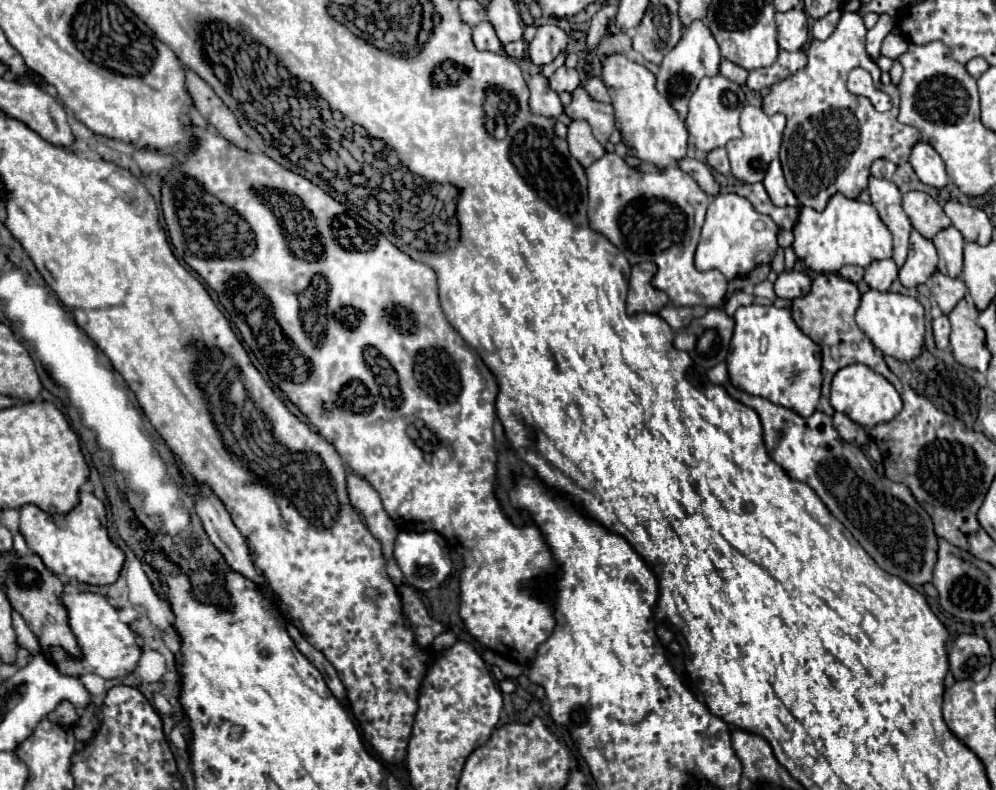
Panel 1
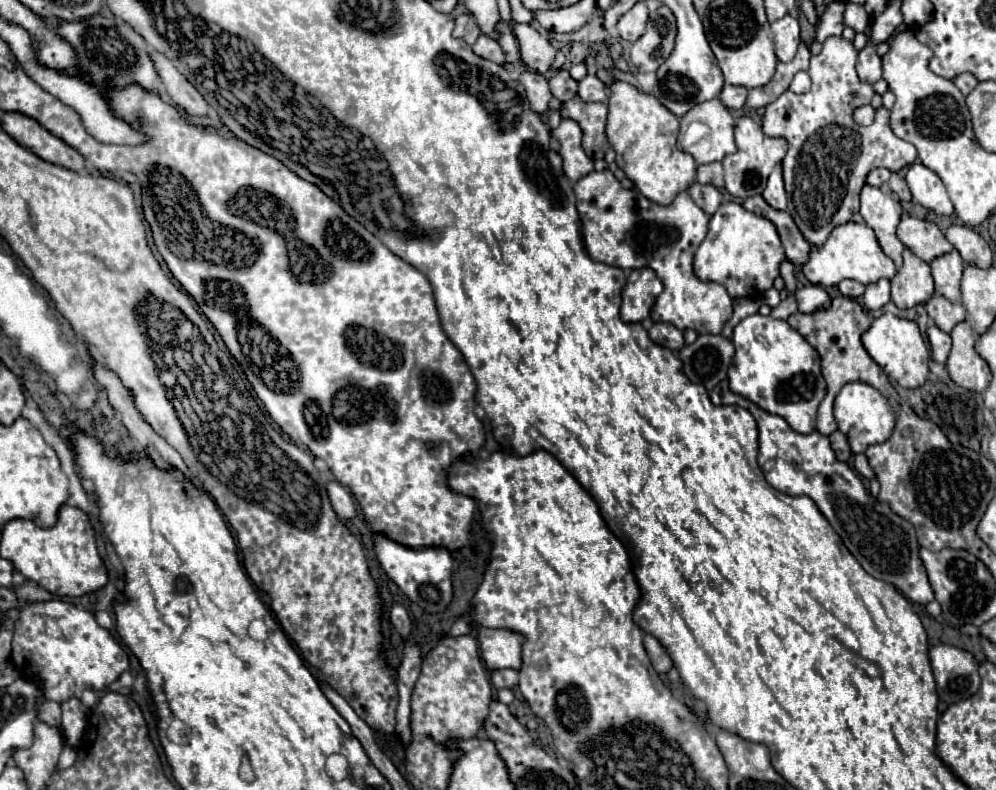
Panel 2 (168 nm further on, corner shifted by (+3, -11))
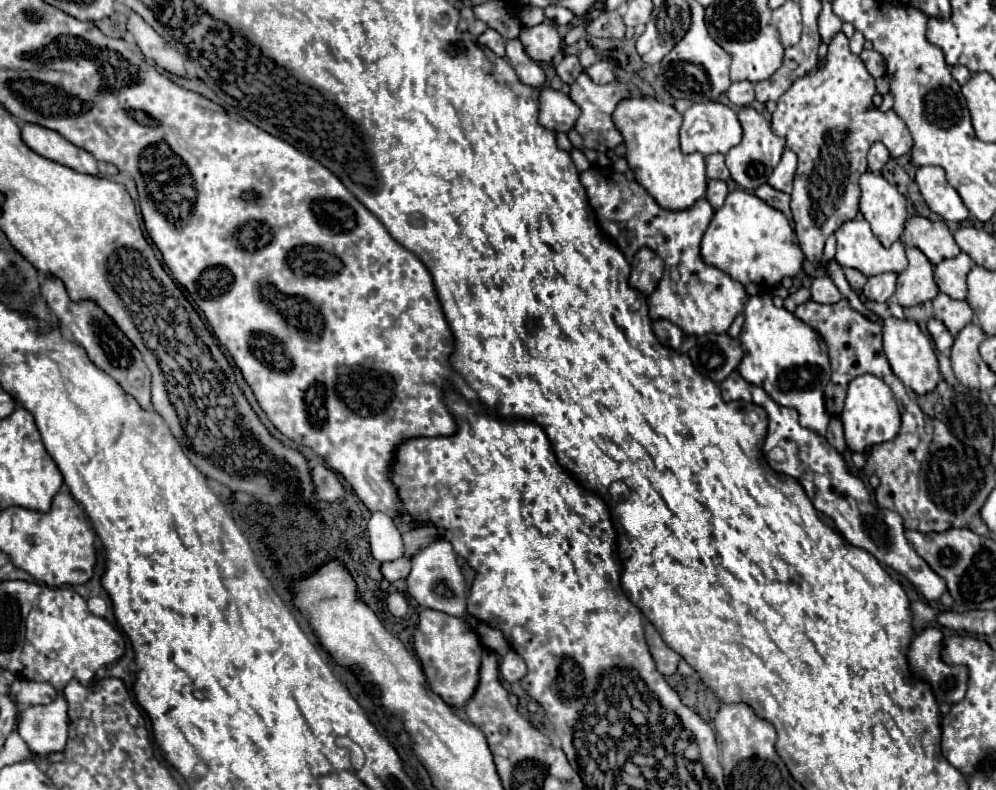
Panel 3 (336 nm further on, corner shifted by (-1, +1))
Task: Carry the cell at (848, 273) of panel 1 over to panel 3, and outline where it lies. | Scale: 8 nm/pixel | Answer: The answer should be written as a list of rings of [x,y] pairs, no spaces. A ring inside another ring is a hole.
[[[845,268],[845,278],[847,278],[847,282],[851,284],[851,288],[853,290],[857,290],[857,292],[861,292],[861,288],[865,286],[865,282],[867,282],[867,276],[863,276],[859,270],[855,270],[855,268]]]

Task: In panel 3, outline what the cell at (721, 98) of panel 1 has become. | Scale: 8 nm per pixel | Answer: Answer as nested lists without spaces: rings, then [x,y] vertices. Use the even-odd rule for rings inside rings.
[[[707,100],[707,102],[695,102],[685,114],[683,114],[683,126],[681,126],[681,150],[685,154],[689,152],[701,152],[703,156],[709,154],[727,154],[733,146],[741,142],[741,124],[737,120],[737,112],[721,102]]]

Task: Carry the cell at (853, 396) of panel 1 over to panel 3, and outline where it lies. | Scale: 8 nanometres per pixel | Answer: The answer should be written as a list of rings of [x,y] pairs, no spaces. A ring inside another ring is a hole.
[[[863,374],[863,376],[857,376],[855,380],[849,382],[841,420],[845,426],[847,446],[853,452],[863,452],[879,442],[895,438],[899,432],[899,426],[901,426],[899,406],[897,406],[897,400],[895,400],[891,388],[881,378],[877,378],[873,374]]]

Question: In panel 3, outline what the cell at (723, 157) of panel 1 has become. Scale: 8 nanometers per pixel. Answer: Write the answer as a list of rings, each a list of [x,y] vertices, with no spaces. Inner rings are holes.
[[[723,154],[705,156],[705,164],[707,164],[707,178],[719,178],[719,180],[727,180],[729,178],[729,170],[725,166]]]

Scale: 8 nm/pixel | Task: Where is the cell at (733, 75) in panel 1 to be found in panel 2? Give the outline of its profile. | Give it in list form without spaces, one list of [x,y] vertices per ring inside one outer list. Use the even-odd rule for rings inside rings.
[[[725,84],[721,94],[719,94],[719,100],[723,102],[723,106],[727,106],[729,110],[739,110],[745,106],[745,100],[747,100],[747,90],[743,86],[729,86]]]

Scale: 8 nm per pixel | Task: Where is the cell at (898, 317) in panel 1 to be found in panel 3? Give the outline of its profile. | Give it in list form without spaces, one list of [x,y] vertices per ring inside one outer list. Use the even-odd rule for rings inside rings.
[[[885,318],[883,320],[883,350],[885,356],[891,364],[891,370],[895,372],[895,376],[913,392],[917,394],[925,394],[931,392],[941,374],[939,374],[939,364],[937,364],[937,356],[935,356],[935,348],[929,342],[929,338],[921,332],[919,324],[913,320],[899,320],[899,318]]]

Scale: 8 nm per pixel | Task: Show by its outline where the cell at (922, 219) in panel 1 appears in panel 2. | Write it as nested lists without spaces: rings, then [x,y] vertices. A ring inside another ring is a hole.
[[[903,216],[897,226],[897,236],[909,248],[915,256],[919,256],[923,262],[931,262],[933,258],[947,254],[953,250],[953,246],[947,242],[945,234],[937,228],[937,224],[919,220],[915,216]]]

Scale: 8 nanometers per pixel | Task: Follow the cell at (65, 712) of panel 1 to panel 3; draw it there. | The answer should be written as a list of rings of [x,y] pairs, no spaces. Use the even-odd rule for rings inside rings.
[[[17,678],[11,684],[11,692],[15,694],[15,698],[21,706],[49,704],[57,698],[57,690],[53,686],[49,686],[47,682],[33,682],[27,678]]]

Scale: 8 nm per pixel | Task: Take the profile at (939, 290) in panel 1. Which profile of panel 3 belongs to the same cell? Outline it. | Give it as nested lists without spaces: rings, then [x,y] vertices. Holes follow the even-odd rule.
[[[941,292],[933,298],[933,306],[937,312],[937,320],[941,320],[953,336],[973,320],[973,310],[967,300],[955,300]]]

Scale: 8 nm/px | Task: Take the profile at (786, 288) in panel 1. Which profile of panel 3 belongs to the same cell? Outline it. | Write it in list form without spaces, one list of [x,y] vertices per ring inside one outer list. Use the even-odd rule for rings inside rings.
[[[819,276],[811,282],[811,298],[819,304],[833,304],[841,300],[841,292],[829,276]]]

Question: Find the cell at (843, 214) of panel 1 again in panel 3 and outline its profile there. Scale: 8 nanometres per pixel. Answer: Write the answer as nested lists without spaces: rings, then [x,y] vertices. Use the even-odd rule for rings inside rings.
[[[855,218],[855,220],[849,220],[849,222],[841,224],[839,230],[835,232],[835,238],[837,238],[835,262],[841,268],[861,270],[869,278],[869,276],[877,276],[877,274],[883,274],[883,272],[895,272],[895,274],[899,274],[907,266],[907,256],[905,256],[903,244],[897,242],[897,248],[883,248],[883,244],[879,242],[879,238],[871,232],[867,220],[857,220]]]

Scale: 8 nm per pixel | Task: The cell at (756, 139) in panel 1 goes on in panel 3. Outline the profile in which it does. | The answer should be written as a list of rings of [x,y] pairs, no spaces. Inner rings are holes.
[[[743,106],[739,110],[739,122],[743,126],[743,140],[725,154],[725,164],[727,164],[727,168],[731,172],[731,178],[741,188],[753,192],[757,186],[767,182],[769,174],[777,166],[777,162],[779,162],[779,158],[781,158],[781,154],[785,150],[785,138],[777,136],[771,130],[771,124],[765,120],[765,116],[759,114],[757,110],[753,110],[751,106]]]

